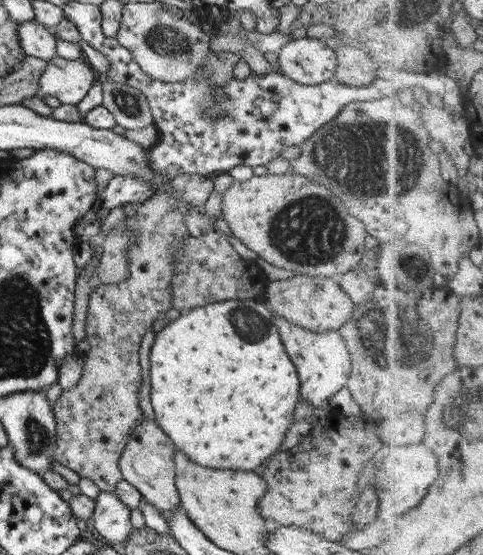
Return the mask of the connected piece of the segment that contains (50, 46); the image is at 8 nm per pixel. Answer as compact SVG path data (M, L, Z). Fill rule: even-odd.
M34 19L18 24L18 43L27 56L43 60L55 57L53 39L53 32Z

